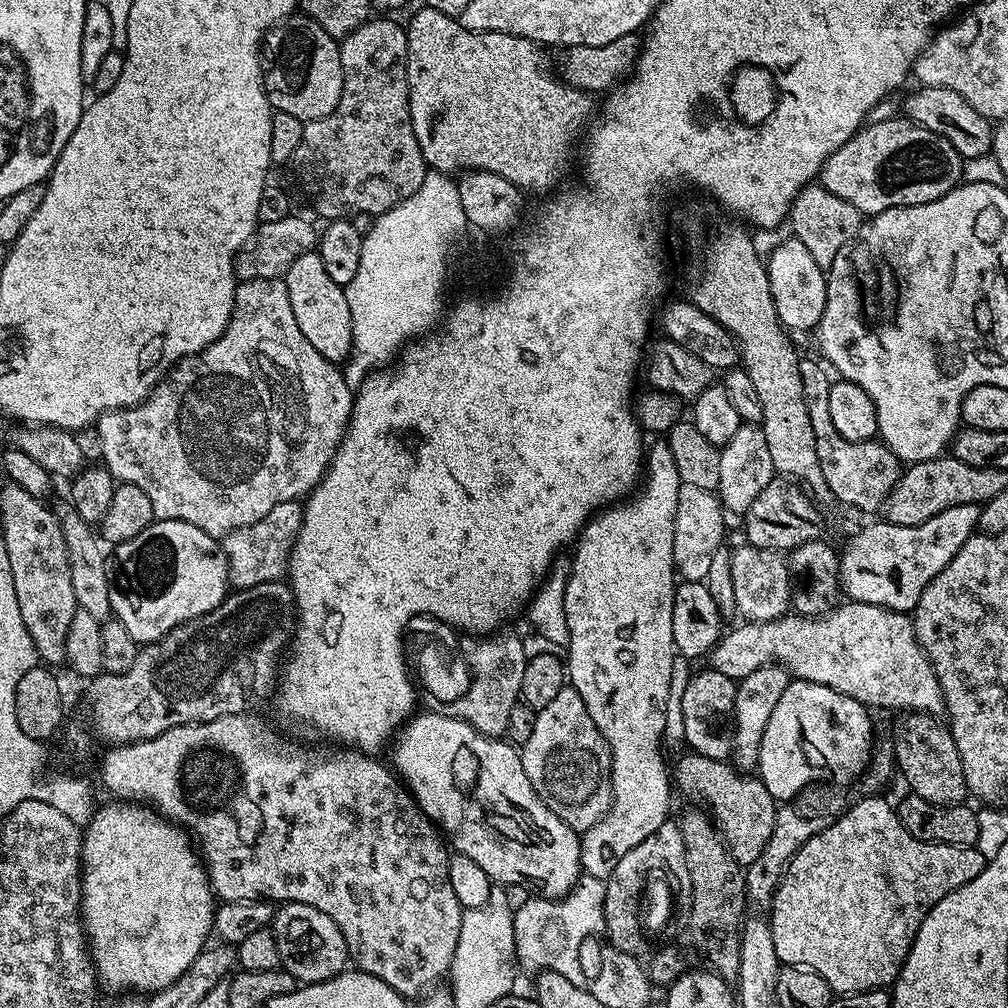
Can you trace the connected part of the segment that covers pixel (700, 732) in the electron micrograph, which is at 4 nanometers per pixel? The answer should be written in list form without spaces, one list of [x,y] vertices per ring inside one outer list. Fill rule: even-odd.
[[[711,670],[688,680],[680,696],[680,720],[684,723],[684,740],[691,751],[706,758],[727,761],[732,754],[732,727],[737,681]]]

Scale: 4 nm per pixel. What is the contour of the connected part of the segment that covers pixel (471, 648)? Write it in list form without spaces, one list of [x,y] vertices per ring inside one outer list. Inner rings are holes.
[[[466,634],[468,652],[460,654],[460,666],[472,666],[474,680],[468,684],[468,690],[460,692],[460,698],[450,704],[440,704],[437,713],[450,718],[465,720],[474,730],[483,736],[503,737],[508,731],[510,710],[520,700],[522,670],[526,670],[528,656],[524,644],[516,636],[504,634]],[[470,662],[470,664],[468,664]]]

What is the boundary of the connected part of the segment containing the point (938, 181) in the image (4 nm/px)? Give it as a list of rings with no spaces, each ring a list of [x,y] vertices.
[[[897,118],[864,124],[826,158],[820,167],[818,183],[871,218],[888,208],[934,202],[961,183],[963,175],[962,158],[946,138],[934,134],[934,130],[926,130],[914,120]]]

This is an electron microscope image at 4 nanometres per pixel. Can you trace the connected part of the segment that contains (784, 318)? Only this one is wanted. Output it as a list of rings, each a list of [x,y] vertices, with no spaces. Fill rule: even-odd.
[[[795,238],[784,241],[777,248],[772,248],[766,256],[766,267],[770,278],[770,294],[774,298],[776,313],[785,329],[811,333],[826,310],[828,297],[828,277],[825,269],[814,262],[813,256]]]

